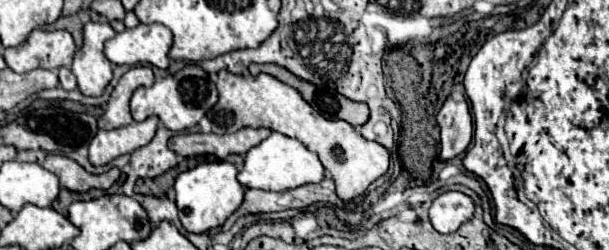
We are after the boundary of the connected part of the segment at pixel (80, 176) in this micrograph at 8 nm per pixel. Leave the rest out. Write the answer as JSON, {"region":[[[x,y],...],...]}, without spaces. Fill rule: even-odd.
{"region":[[[53,153],[47,155],[43,167],[59,177],[61,187],[69,191],[77,191],[77,193],[85,193],[89,189],[109,189],[121,175],[117,167],[113,167],[111,171],[103,175],[91,175],[73,159],[63,155],[53,155]]]}

